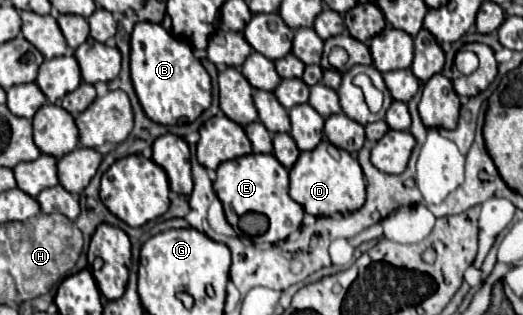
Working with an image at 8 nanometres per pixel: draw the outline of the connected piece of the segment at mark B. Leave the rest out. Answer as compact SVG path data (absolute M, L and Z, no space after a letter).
M138 23L130 37L130 73L144 113L162 125L186 125L196 121L212 101L210 75L192 55L184 39L176 39L162 25Z

